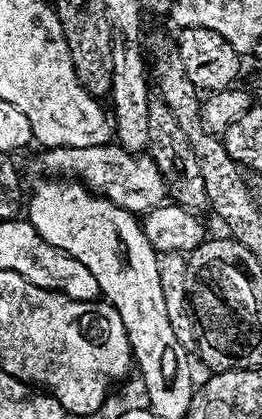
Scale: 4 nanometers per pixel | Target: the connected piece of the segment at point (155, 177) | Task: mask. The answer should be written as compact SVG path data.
M103 143L86 149L50 147L43 152L40 163L60 177L78 177L89 192L103 195L114 205L133 213L147 213L161 206L166 199L166 184L158 165L147 153L133 153L124 147Z

